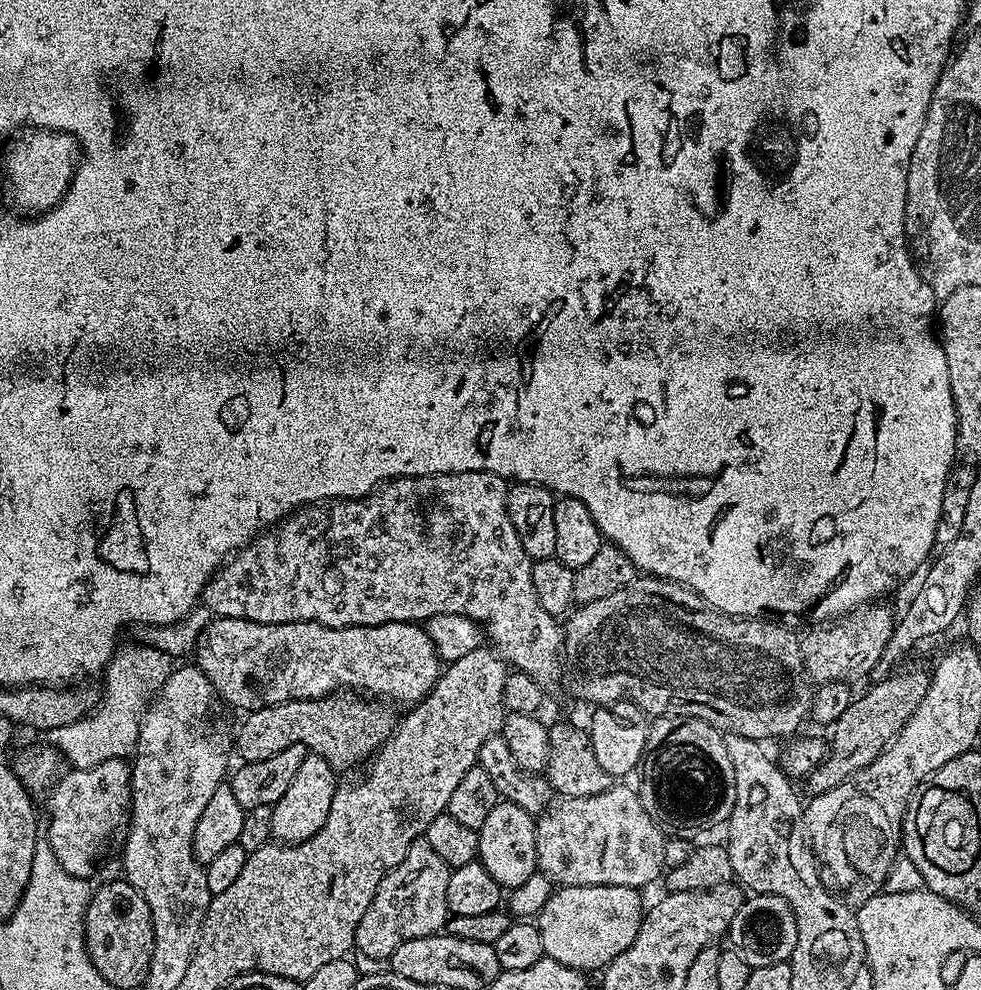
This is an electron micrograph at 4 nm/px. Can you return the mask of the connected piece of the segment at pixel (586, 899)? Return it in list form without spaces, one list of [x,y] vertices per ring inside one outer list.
[[[565,884],[557,887],[534,920],[536,929],[542,934],[545,957],[585,974],[591,974],[595,968],[607,968],[618,954],[632,945],[638,934],[646,911],[645,905],[640,905],[640,896],[641,893],[630,886]]]

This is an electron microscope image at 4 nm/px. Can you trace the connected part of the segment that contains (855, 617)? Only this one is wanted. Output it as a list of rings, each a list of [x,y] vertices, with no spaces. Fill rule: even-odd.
[[[884,602],[865,604],[845,616],[834,620],[817,623],[808,633],[803,633],[800,649],[804,659],[804,671],[809,681],[825,680],[855,681],[855,676],[867,677],[873,666],[882,658],[882,650],[886,650],[886,642],[890,642],[894,627],[894,612]]]

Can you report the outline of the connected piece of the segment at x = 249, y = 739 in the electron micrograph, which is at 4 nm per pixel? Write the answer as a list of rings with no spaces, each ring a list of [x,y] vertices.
[[[333,694],[323,696],[320,700],[287,700],[281,704],[266,706],[257,712],[247,713],[243,717],[244,721],[241,722],[240,729],[236,732],[236,740],[234,736],[234,752],[236,744],[236,752],[241,756],[239,759],[249,764],[250,762],[262,762],[262,758],[270,758],[286,750],[286,746],[301,744],[308,748],[311,755],[326,758],[331,768],[343,770],[343,768],[352,768],[355,764],[363,765],[365,761],[375,756],[378,749],[388,741],[394,731],[394,719],[392,720],[391,714],[386,709],[376,705],[379,703],[363,704],[362,701],[355,700],[354,697],[348,695],[352,694]]]

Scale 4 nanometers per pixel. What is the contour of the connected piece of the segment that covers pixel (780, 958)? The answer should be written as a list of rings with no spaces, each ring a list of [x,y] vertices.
[[[757,893],[747,897],[728,931],[731,949],[748,965],[749,969],[785,963],[791,959],[797,945],[797,923],[790,906],[778,895]]]

